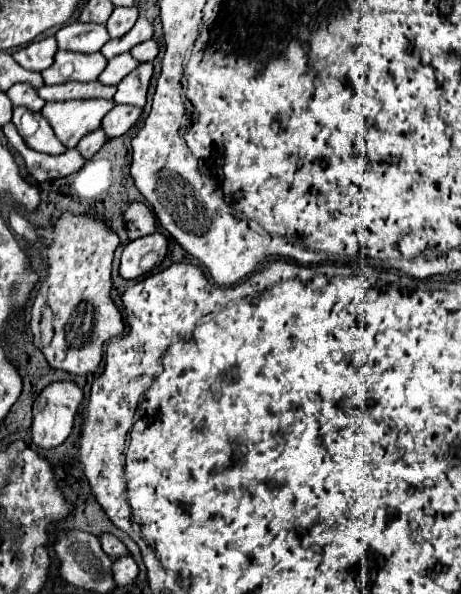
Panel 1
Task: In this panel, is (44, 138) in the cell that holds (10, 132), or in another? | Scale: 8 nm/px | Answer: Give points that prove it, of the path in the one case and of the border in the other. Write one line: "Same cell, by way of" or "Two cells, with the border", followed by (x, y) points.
Two cells, with the border (25, 141), (31, 149), (51, 155), (63, 154), (68, 148)

